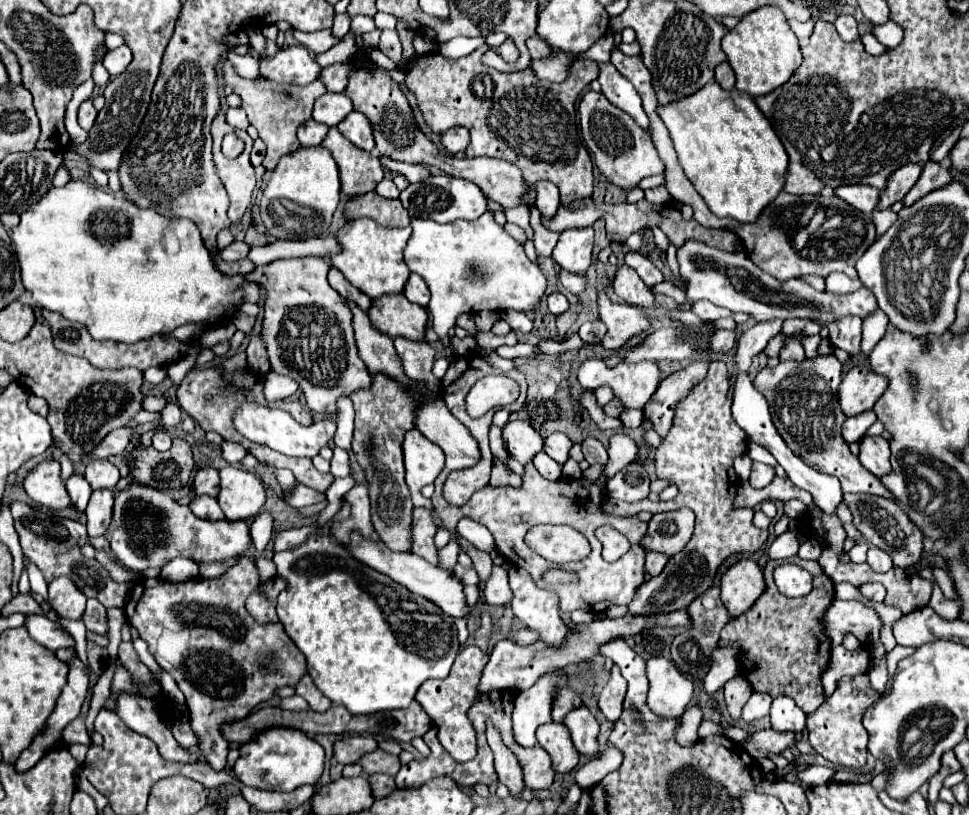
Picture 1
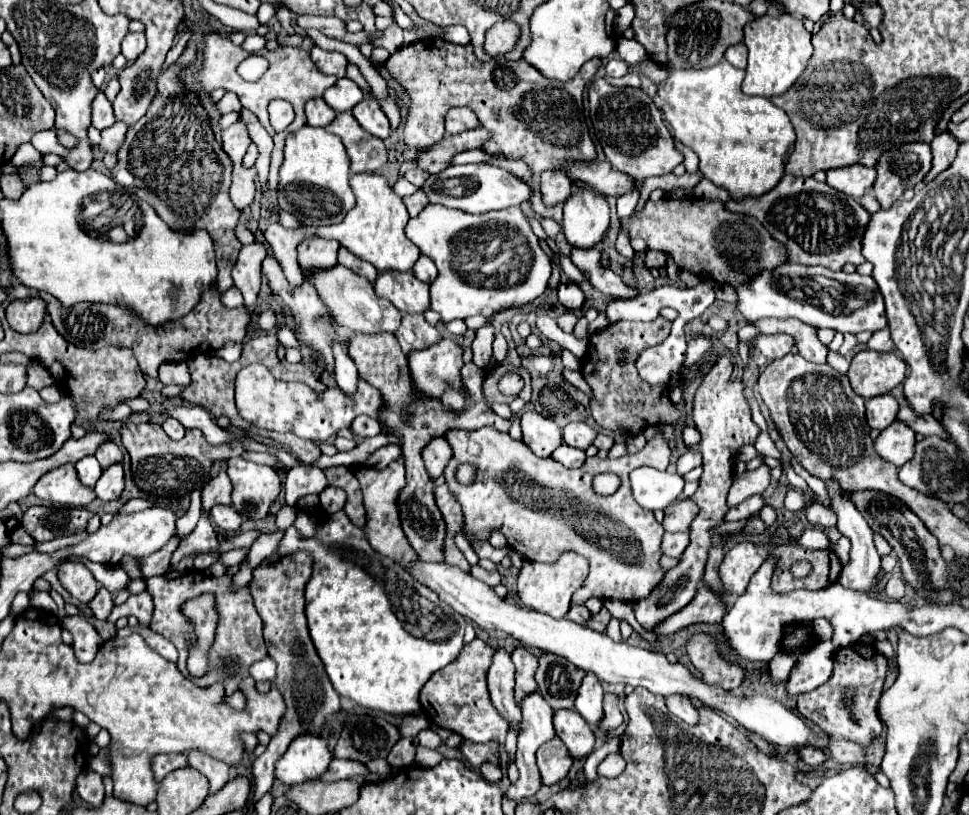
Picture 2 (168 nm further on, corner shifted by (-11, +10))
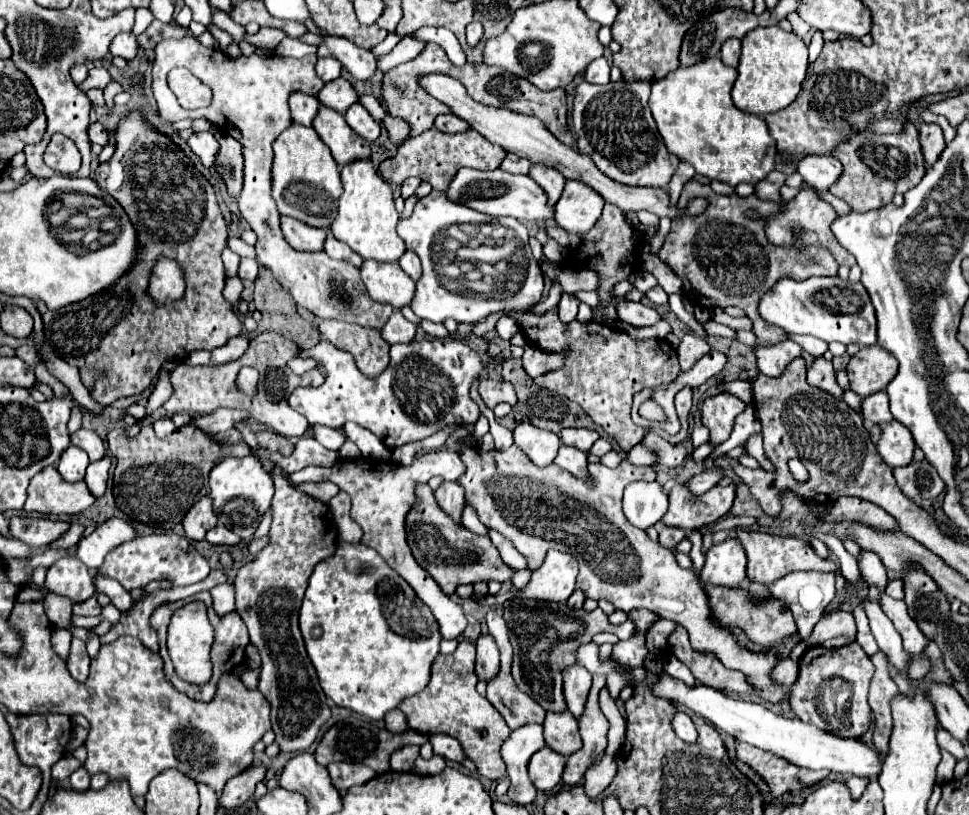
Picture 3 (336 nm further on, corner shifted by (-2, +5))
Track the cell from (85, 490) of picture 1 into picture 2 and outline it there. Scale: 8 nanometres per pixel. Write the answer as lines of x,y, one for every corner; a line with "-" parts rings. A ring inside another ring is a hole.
94,455
80,459
80,461
76,463
76,471
78,471
80,481
82,481
86,487
94,487
96,481
100,479
100,475
102,475
102,467
100,467
100,463
98,463
98,459
96,459

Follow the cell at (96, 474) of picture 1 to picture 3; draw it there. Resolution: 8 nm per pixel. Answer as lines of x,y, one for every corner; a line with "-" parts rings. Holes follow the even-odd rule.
77,430
71,434
71,444
73,446
79,446
83,448
87,454
89,454
89,460
95,462
95,460
101,460
105,456
105,446
103,446
103,440
99,438
97,432
93,430

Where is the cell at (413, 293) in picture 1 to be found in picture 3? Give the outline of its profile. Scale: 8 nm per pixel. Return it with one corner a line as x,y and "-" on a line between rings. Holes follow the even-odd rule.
407,250
407,252
401,256
399,266
401,266
401,268
403,268
403,270
413,278
413,280
421,278
421,262
419,262
419,258
417,258
415,252

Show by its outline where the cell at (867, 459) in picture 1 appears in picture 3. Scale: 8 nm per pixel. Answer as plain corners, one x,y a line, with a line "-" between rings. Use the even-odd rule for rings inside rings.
893,420
887,426
883,426
881,440
877,442
877,452
881,454
887,466
897,468
909,464
913,460
913,450
915,450
913,436
901,422

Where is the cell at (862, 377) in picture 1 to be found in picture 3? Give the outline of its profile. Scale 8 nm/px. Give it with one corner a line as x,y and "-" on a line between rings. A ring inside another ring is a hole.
879,344
861,348
847,364
851,390
863,398
883,390
895,378
897,366
897,358

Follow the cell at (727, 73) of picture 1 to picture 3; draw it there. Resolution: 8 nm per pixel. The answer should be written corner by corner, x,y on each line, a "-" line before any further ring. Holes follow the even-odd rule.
729,38
729,40
725,42
725,46
721,48
721,60
723,60
727,66
737,68
739,56
741,56
741,40
739,40
739,38

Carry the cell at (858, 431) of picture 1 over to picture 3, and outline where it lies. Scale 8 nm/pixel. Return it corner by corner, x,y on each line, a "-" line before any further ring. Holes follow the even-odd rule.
879,390
863,400
863,418
871,420
873,424
887,424
893,420
889,412
889,398
885,390

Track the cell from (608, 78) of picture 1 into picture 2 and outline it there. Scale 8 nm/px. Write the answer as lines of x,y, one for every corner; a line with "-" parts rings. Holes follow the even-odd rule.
612,57
612,59
608,59
608,63
606,63
606,73
608,73
610,77
624,77
624,75
628,73
628,65
626,65
622,59

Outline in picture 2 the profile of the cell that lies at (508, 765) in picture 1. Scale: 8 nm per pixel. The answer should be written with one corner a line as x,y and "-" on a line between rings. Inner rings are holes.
496,651
492,667
488,671
488,691
496,711
508,721
508,725
520,733
520,707
514,701
514,663
506,651

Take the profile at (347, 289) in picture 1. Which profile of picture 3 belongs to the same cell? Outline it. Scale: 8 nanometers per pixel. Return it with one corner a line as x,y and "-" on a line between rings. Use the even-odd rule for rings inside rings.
327,228
325,252
329,254
329,258
351,262
351,264
353,264
353,266
357,266
357,268
361,268
361,264
363,264
363,258
361,258
357,252
349,250
349,246
345,246
345,242
339,242
339,240
337,240
337,238
331,234
331,230
329,230
329,228

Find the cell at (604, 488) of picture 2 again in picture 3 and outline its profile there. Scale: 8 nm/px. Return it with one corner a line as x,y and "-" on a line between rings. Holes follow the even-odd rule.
561,446
559,454
555,458
555,464
571,472
575,478
589,478
587,472
587,454
573,448
573,446

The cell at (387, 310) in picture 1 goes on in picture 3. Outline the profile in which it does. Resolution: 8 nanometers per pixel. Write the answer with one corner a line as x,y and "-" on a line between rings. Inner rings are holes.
365,260
361,280
367,292
377,302
387,302
395,308
409,306
415,294
415,282
401,270
397,262
369,262

